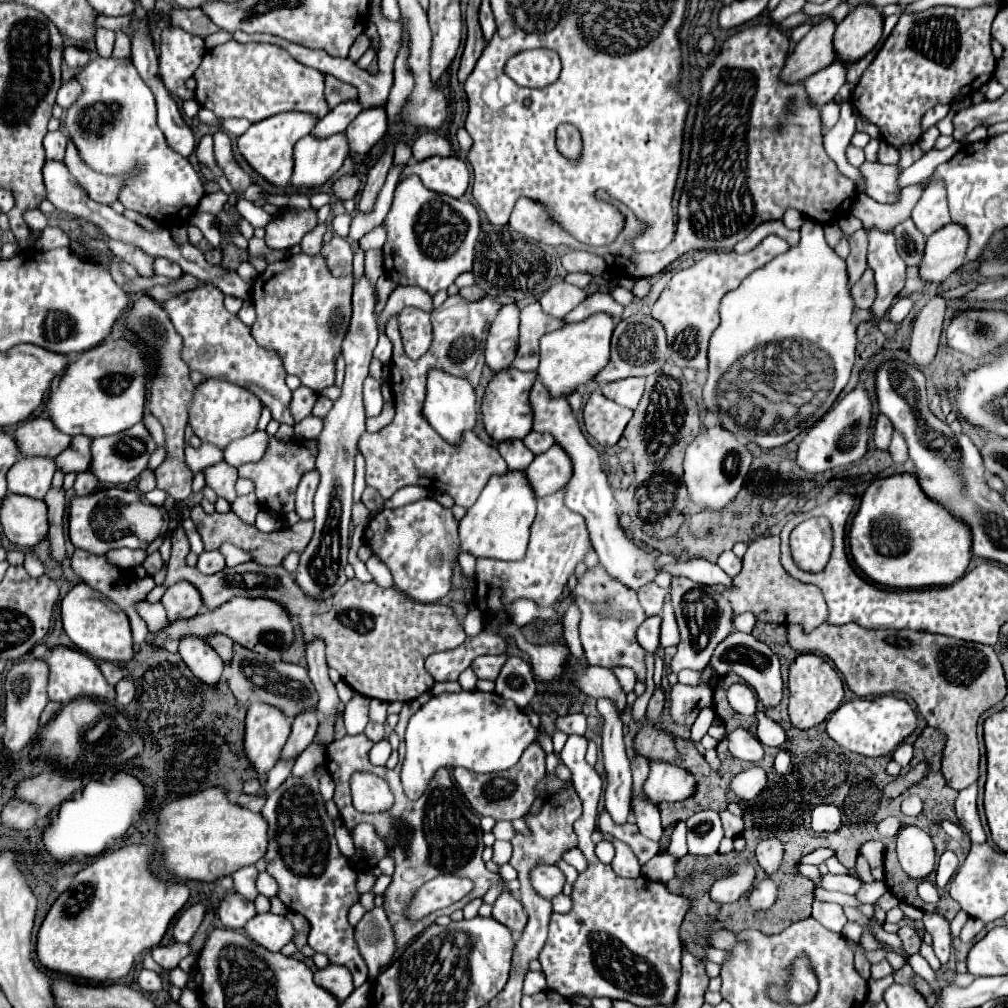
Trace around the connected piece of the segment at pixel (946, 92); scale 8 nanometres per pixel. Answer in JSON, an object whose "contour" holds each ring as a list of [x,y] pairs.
{"contour":[[[994,5],[974,9],[932,7],[920,13],[904,13],[854,87],[852,105],[880,127],[882,139],[892,147],[916,143],[920,121],[930,107],[972,95],[992,79],[990,25],[996,15],[998,7]]]}

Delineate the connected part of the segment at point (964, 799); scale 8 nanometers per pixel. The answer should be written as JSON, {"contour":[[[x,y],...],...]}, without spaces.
{"contour":[[[972,783],[970,787],[960,791],[960,795],[956,799],[956,815],[958,815],[962,829],[970,835],[972,843],[984,843],[986,833],[982,829],[982,823],[980,823],[980,817],[976,811],[976,793],[978,793],[976,783]]]}

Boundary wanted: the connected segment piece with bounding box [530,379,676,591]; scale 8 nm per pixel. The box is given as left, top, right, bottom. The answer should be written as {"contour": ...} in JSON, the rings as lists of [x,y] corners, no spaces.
{"contour":[[[536,379],[532,389],[530,389],[530,405],[532,405],[532,415],[534,415],[534,431],[550,433],[572,461],[572,477],[566,485],[564,505],[570,511],[580,513],[586,519],[590,541],[592,541],[592,547],[596,549],[596,553],[600,557],[600,563],[606,567],[606,571],[610,575],[614,575],[614,579],[626,583],[634,591],[638,591],[644,583],[654,581],[656,565],[676,563],[676,557],[674,555],[654,557],[650,553],[644,553],[640,547],[636,547],[624,535],[624,531],[618,525],[618,503],[612,497],[612,489],[610,489],[610,485],[606,481],[606,475],[602,471],[598,451],[582,435],[568,401],[558,399],[558,403],[552,403],[550,395],[546,395],[546,387],[542,387],[542,383]]]}

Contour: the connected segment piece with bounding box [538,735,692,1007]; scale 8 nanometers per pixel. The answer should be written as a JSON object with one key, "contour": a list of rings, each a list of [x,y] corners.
{"contour":[[[570,735],[564,749],[558,753],[560,761],[570,769],[572,783],[582,799],[582,819],[574,823],[574,831],[578,835],[578,849],[588,861],[588,869],[578,875],[578,879],[572,885],[572,909],[564,915],[552,913],[550,927],[548,927],[548,939],[538,955],[542,963],[542,971],[548,981],[548,989],[556,991],[558,995],[566,999],[576,997],[608,997],[612,1001],[622,999],[628,1003],[634,1003],[638,1007],[650,1007],[650,1005],[668,1005],[672,1007],[678,995],[678,979],[680,979],[680,955],[682,955],[682,943],[678,937],[680,925],[684,921],[684,915],[692,909],[692,901],[684,895],[674,895],[666,889],[666,885],[656,882],[645,876],[638,879],[622,879],[618,877],[610,865],[604,865],[596,859],[594,843],[590,839],[590,825],[598,819],[598,799],[602,793],[602,779],[596,773],[594,767],[590,767],[584,759],[588,741],[582,735]]]}

